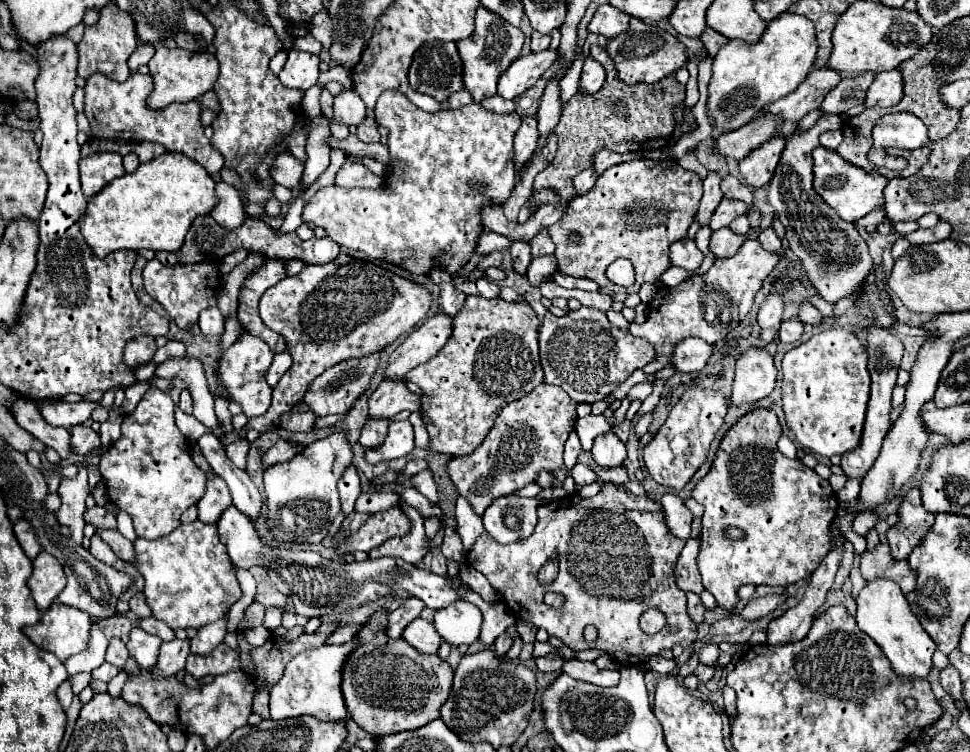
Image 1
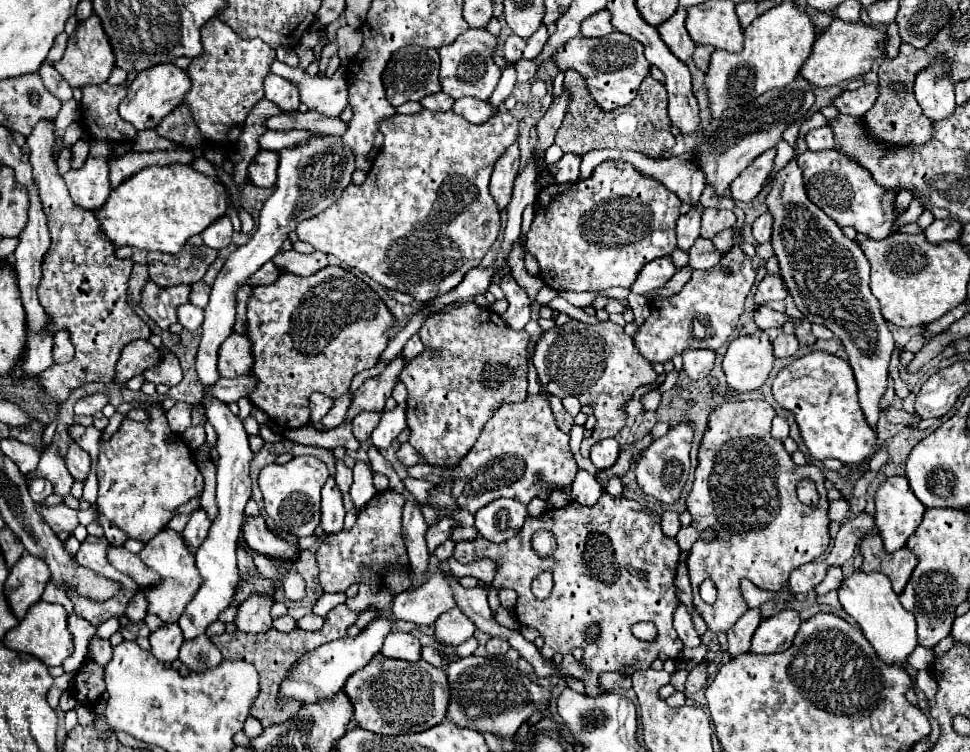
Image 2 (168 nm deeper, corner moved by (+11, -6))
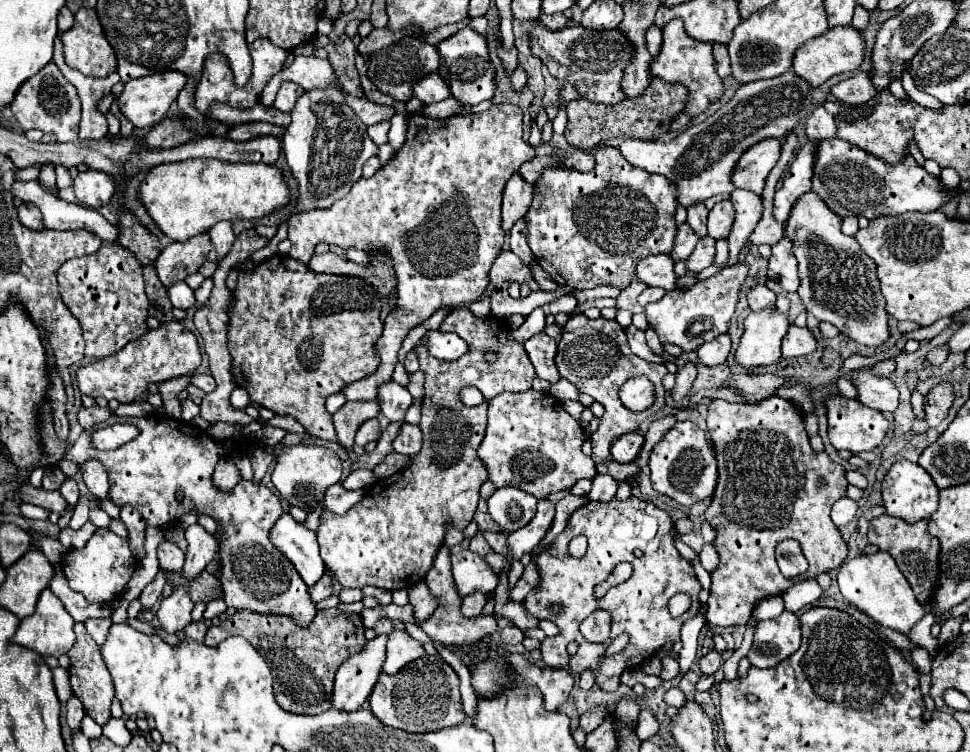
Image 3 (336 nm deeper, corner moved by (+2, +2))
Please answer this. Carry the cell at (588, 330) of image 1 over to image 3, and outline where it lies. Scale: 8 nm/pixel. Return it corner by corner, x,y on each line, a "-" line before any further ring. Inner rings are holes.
585,315
571,317
563,327
563,335
557,345
555,365
563,379
567,379
575,387
579,387
581,393
591,395
595,401
599,401
605,407
605,415
601,417
599,429
591,435
593,455
597,455
601,459
609,457
609,447
611,447
613,439
617,439
619,435
629,433
633,429
639,429
639,425
649,415
653,415
655,411
659,411
665,405
665,399
663,399
665,389
661,385
661,379
669,373
667,367
659,365
659,363
649,363
649,361
633,355
627,345
625,329
615,319
609,321
609,319
599,317
599,319
591,321
-
637,375
645,375
655,387
655,403
651,407
647,407
645,411
629,411
619,399
621,385

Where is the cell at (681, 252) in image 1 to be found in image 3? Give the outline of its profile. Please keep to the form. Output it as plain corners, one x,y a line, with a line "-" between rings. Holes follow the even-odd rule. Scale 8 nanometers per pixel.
649,255
637,265
637,277
649,287
663,287
665,291
675,289
675,261
669,261
669,255

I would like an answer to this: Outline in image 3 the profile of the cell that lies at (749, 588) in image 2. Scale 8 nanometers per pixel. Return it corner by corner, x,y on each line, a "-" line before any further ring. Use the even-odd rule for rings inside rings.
815,579
799,581
799,583
791,585
791,587
787,589
787,593
783,593
785,609
799,613
803,607
815,603
815,601
821,597
821,593
823,593
823,589
819,587
819,583
817,583

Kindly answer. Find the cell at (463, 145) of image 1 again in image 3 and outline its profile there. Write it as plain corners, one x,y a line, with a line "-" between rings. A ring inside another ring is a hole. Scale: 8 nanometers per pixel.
501,103
483,113
453,115
443,121
431,119
423,113
411,113
407,115
405,143
387,165
383,165
369,179
361,177
333,207
299,213
289,219
289,257
301,263
311,259
319,241
339,245
341,249
355,247
367,255
385,253
393,261
399,311
391,311
391,315
385,319
383,335
377,341
377,353
381,359
377,371
343,389
349,401
373,399
377,397
379,385
391,381
397,365
397,351
411,327
429,319
439,307
459,307
461,303
475,301
485,293
489,285
487,271
491,269
491,263
499,255
505,241
505,231
501,229
501,191
507,179
533,157
535,149
523,141
523,111
517,105

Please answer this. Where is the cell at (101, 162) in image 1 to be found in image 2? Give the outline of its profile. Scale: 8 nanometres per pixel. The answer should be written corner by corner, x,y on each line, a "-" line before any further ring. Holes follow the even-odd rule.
92,139
84,167
64,175
70,197
78,207
94,211
108,201
112,191
108,185
108,153
112,153
112,143
108,139

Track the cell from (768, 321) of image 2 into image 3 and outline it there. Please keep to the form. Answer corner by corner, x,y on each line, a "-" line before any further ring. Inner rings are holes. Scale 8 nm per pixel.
759,285
755,287
751,293
749,293
749,307
751,311
761,311
761,309
769,309
775,305
775,293
769,291
765,285

